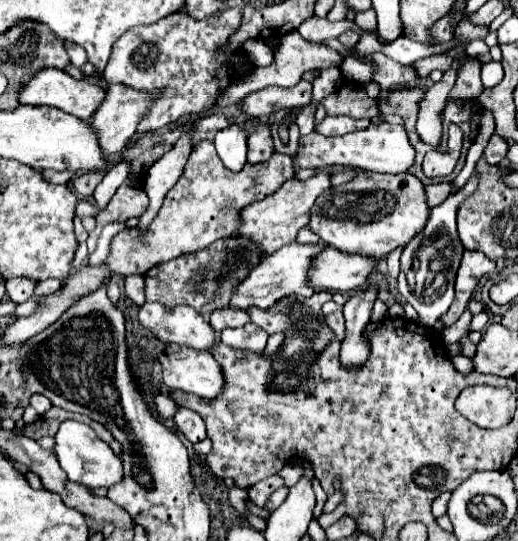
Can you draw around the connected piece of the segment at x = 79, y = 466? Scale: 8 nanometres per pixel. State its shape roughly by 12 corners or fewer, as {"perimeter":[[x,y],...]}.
{"perimeter":[[66,422],[60,468],[86,488],[112,488],[122,460],[94,430]]}

